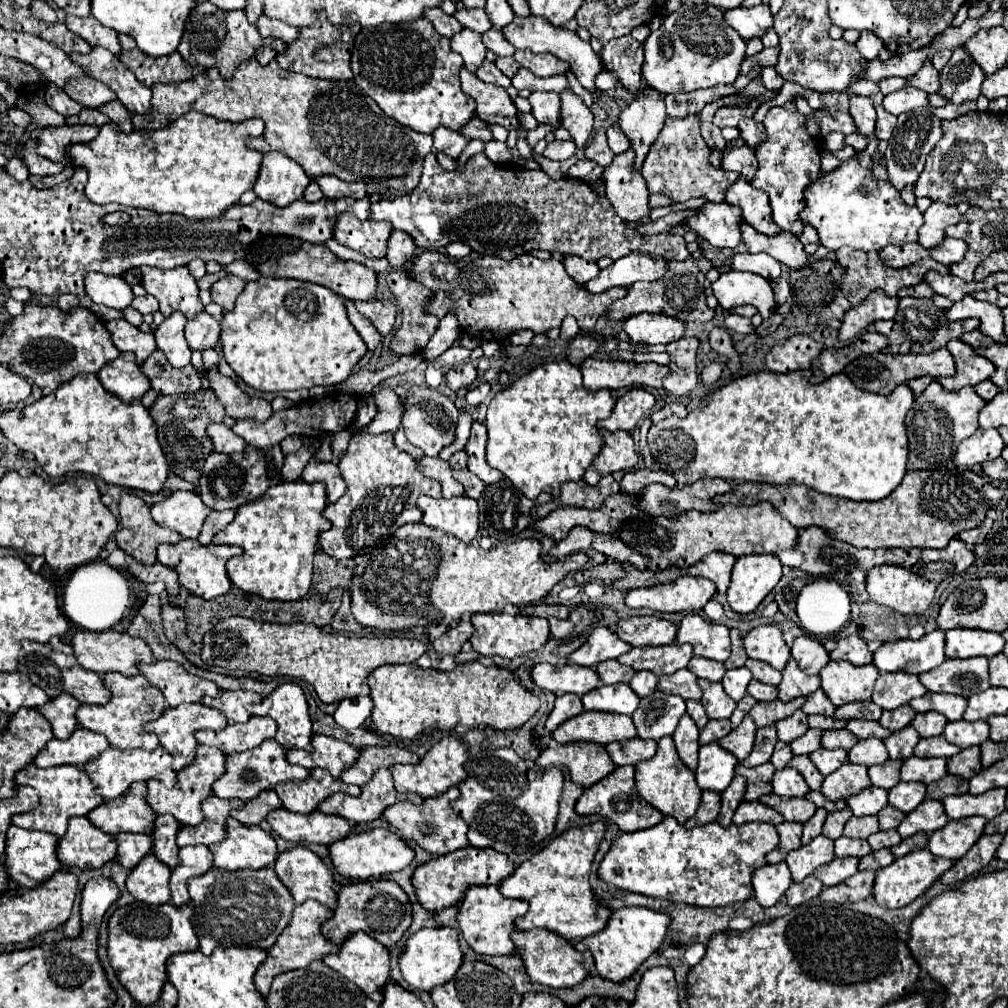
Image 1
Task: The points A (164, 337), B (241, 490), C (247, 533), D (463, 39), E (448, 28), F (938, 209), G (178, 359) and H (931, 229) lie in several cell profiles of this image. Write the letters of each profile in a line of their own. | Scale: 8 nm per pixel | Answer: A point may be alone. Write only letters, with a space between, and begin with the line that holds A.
A G
B
C
D
E
F H

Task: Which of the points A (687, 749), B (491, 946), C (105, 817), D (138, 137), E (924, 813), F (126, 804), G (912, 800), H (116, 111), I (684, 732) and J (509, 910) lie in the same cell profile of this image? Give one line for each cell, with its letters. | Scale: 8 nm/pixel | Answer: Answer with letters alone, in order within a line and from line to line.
A I
B J
C F
D
E
G
H

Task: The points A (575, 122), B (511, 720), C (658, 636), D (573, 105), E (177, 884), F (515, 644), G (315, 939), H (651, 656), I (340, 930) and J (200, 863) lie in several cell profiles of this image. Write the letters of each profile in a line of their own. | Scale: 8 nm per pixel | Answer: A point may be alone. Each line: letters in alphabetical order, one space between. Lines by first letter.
A D
B
C
E J
F
G
H
I

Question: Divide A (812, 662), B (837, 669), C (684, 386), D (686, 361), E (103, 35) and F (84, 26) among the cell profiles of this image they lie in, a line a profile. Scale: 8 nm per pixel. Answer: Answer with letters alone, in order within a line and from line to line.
A
B
C D
E F

